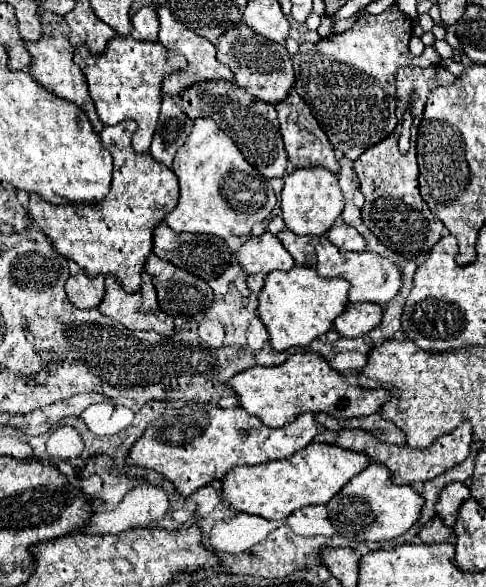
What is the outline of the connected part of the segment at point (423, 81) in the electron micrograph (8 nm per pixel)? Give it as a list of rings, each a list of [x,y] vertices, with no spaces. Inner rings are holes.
[[[430,66],[430,68],[400,68],[396,72],[396,90],[398,90],[398,108],[396,108],[396,116],[398,120],[402,118],[404,110],[408,110],[410,106],[410,94],[416,92],[418,98],[414,100],[412,106],[412,118],[414,118],[414,128],[412,132],[418,130],[418,122],[424,110],[424,102],[428,98],[428,94],[436,88],[436,86],[448,86],[456,80],[456,76],[452,72],[448,72],[444,66]]]

